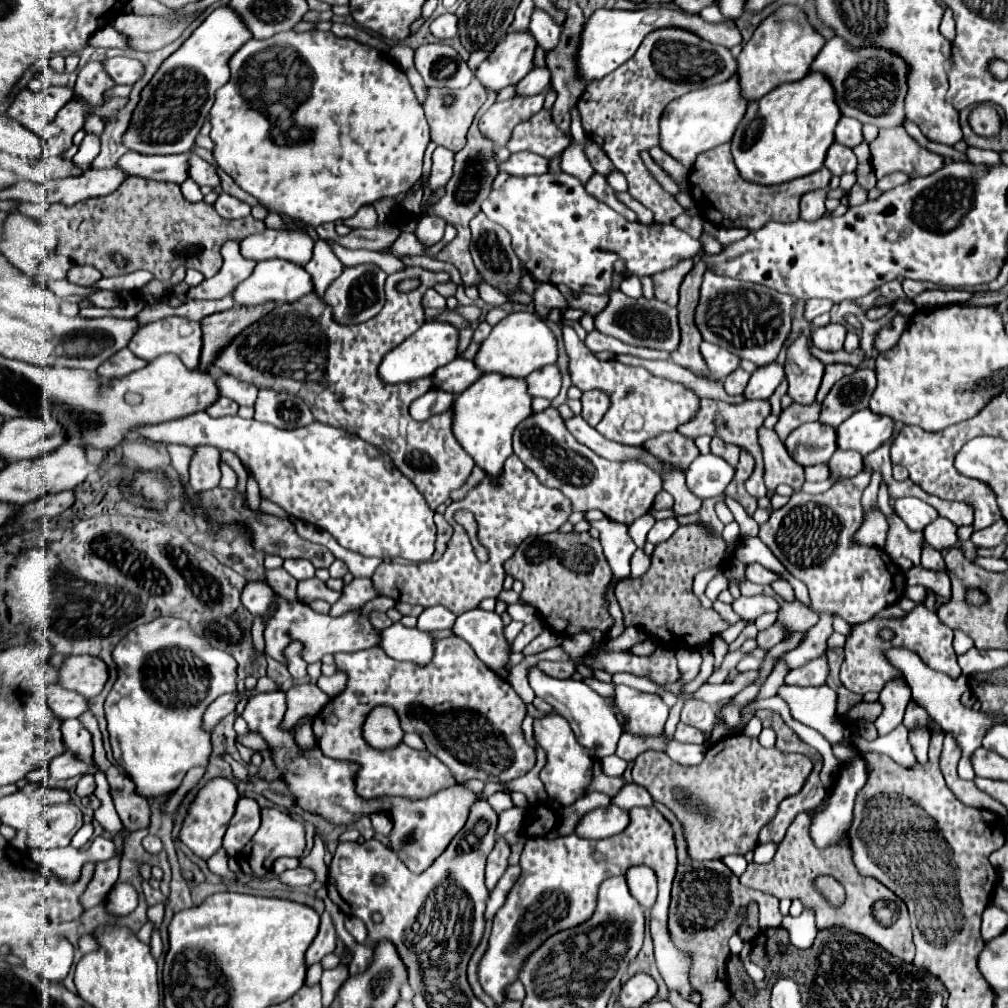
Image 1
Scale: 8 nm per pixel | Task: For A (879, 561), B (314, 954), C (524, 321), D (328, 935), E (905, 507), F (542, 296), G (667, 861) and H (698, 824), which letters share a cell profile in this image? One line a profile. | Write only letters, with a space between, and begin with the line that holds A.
A
B D
C
E
F
G
H

